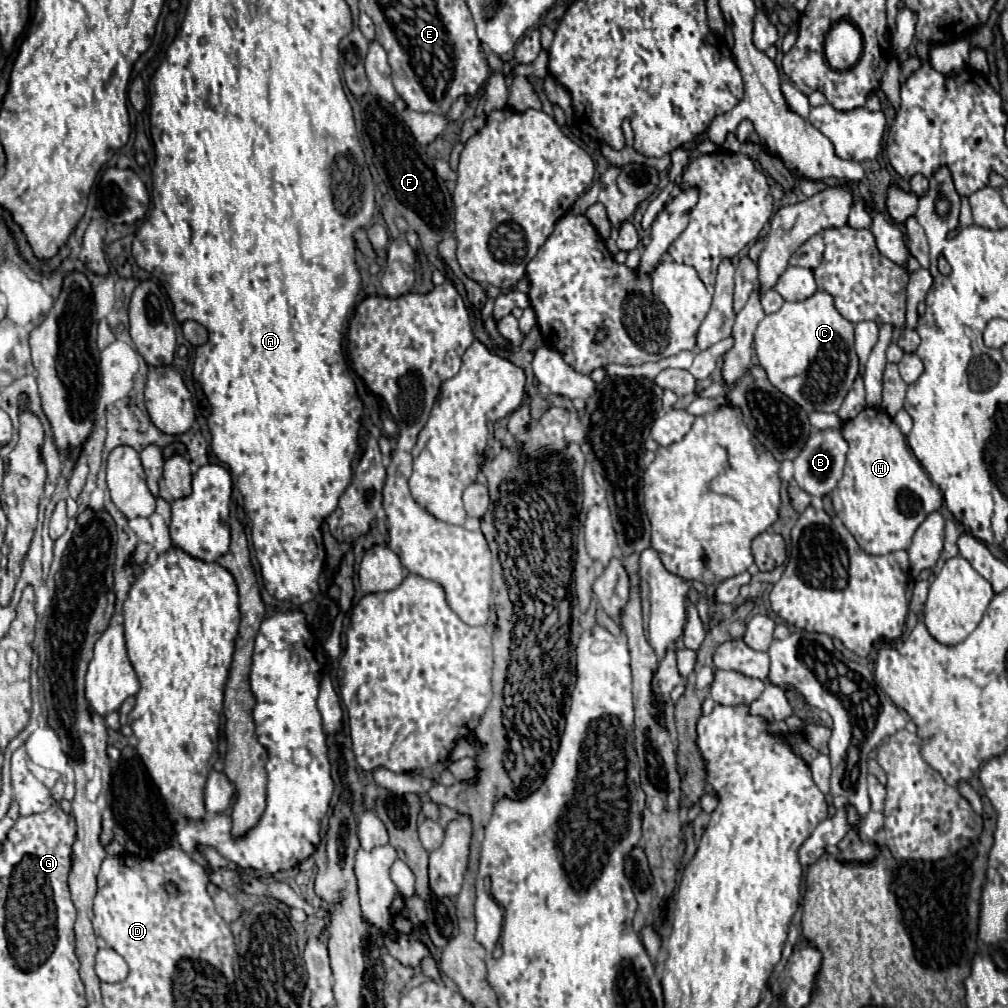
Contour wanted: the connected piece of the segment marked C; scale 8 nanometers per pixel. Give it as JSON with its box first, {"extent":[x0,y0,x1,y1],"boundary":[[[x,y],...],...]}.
{"extent":[755,290,859,412],"boundary":[[[821,290],[807,300],[785,302],[781,310],[765,316],[755,330],[755,352],[759,364],[769,376],[769,382],[807,412],[837,412],[849,388],[853,388],[853,380],[859,376],[859,360],[853,352],[853,324],[837,312],[833,296]]]}

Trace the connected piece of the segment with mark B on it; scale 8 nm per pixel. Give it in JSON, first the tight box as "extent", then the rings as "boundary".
{"extent":[793,426,849,498],"boundary":[[[841,426],[839,428],[827,428],[827,430],[811,432],[809,440],[805,442],[805,448],[801,448],[799,456],[793,460],[797,484],[805,492],[809,492],[811,496],[819,496],[821,498],[821,496],[829,494],[837,486],[841,476],[843,476],[847,450],[849,450],[849,444],[845,444],[845,438],[841,436]]]}

